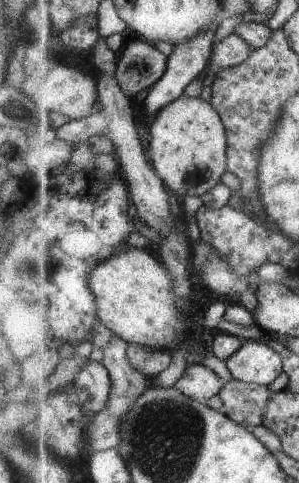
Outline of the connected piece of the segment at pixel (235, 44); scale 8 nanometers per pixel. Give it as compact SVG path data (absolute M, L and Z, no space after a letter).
M231 33L214 46L207 70L203 75L203 86L211 87L219 71L244 63L255 48L237 33Z

